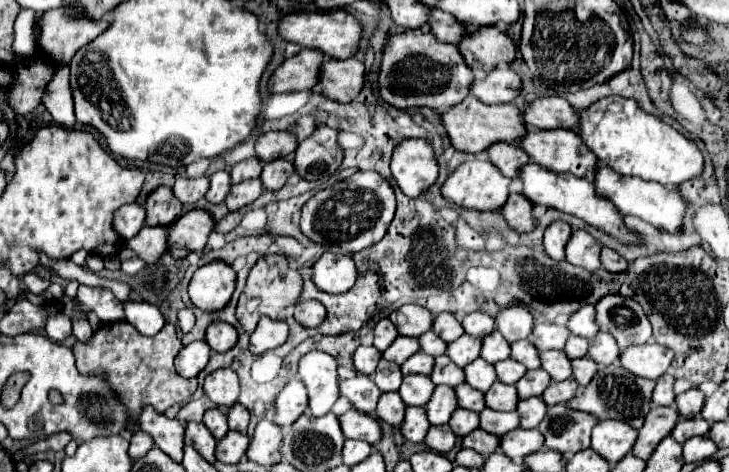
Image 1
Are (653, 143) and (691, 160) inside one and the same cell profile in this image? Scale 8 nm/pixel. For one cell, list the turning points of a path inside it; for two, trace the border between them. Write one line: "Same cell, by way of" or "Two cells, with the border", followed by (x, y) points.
Same cell, by way of (683, 156)

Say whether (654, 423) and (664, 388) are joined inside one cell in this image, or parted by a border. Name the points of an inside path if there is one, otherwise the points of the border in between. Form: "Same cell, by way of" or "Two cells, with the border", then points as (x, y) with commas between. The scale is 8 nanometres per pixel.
Two cells, with the border (653, 404), (661, 406), (674, 405)

